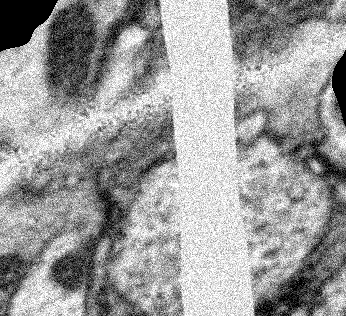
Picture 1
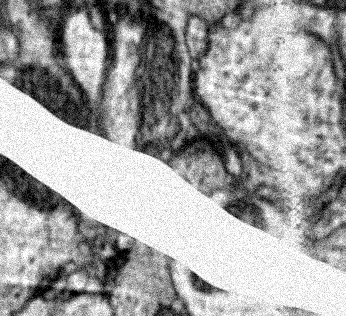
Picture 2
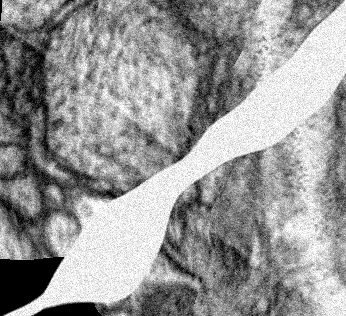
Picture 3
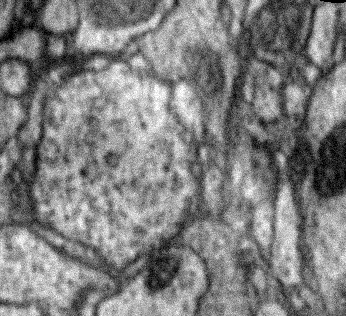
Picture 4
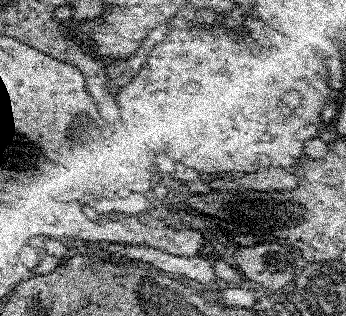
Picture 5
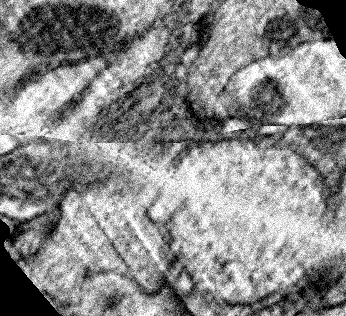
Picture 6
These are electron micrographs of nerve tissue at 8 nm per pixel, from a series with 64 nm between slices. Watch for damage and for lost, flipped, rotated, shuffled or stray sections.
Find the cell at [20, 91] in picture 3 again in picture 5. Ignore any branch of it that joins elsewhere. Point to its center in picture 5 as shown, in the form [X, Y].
[257, 30]

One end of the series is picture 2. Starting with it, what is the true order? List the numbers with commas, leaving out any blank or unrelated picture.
2, 6, 1, 5, 3, 4

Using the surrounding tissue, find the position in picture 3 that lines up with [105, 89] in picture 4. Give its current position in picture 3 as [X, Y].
[110, 163]

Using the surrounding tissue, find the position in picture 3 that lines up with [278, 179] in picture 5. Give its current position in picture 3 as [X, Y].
[206, 185]

